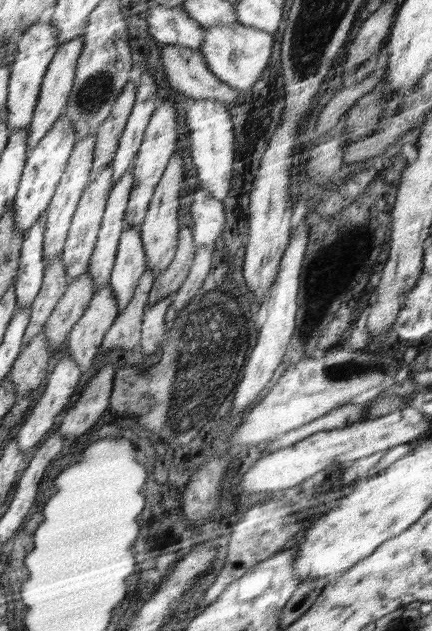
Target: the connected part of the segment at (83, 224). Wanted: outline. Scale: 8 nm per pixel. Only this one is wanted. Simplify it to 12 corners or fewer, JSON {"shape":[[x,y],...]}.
{"shape":[[113,160],[87,185],[66,238],[67,282],[90,266],[106,202]]}

